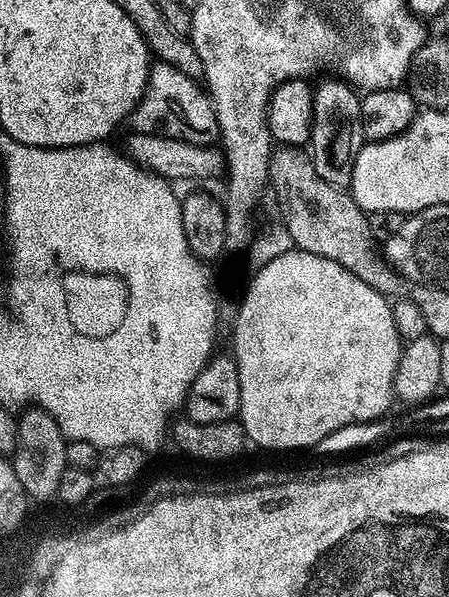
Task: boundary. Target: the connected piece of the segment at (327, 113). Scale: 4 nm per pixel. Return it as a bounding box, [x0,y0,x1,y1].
[309,79,362,186]

